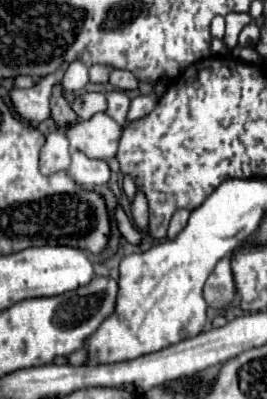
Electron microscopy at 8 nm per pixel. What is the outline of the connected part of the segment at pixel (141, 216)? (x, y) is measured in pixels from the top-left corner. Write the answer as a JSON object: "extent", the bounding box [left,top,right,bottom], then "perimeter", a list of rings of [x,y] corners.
{"extent":[131,192,149,234],"perimeter":[[[137,192],[133,204],[131,204],[131,214],[133,214],[133,220],[137,224],[137,228],[147,234],[147,228],[149,228],[149,212],[147,212],[147,200],[141,192]]]}

